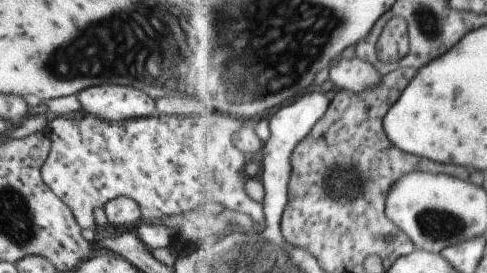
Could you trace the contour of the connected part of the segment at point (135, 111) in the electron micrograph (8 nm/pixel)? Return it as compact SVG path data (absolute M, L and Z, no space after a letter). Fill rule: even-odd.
M99 85L88 87L76 96L84 112L109 122L159 115L155 99L135 87Z

